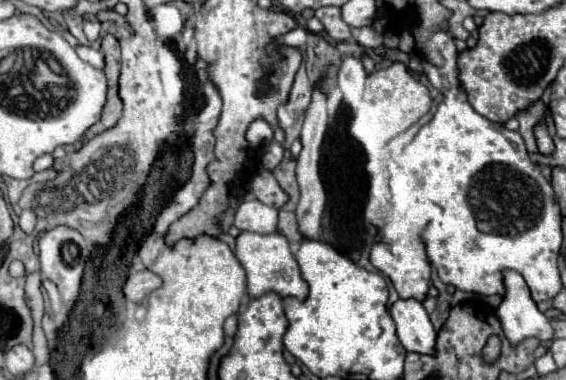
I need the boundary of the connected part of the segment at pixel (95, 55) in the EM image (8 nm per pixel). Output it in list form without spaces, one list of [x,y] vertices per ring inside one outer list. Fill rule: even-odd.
[[[85,45],[75,47],[75,51],[77,51],[77,55],[79,55],[83,61],[91,63],[91,65],[97,67],[97,69],[103,69],[105,61],[103,61],[103,53],[101,53],[101,51],[97,51],[97,49],[93,49],[93,47],[85,47]]]

